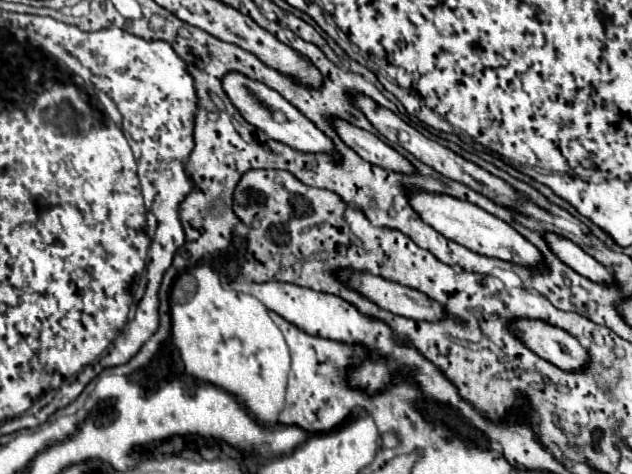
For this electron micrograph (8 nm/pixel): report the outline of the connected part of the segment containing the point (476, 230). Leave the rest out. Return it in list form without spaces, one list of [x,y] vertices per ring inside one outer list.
[[[420,189],[408,193],[408,203],[420,215],[420,219],[424,223],[434,227],[444,237],[468,247],[474,253],[504,259],[504,261],[512,261],[512,263],[518,263],[518,265],[534,265],[534,267],[542,265],[542,255],[530,241],[526,241],[508,223],[490,215],[488,211],[480,209],[474,203],[456,199],[452,195],[438,195],[438,193],[428,193],[428,191],[420,191]]]

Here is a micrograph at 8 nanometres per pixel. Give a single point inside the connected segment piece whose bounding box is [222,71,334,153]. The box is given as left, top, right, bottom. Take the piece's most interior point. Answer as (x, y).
(260, 106)

